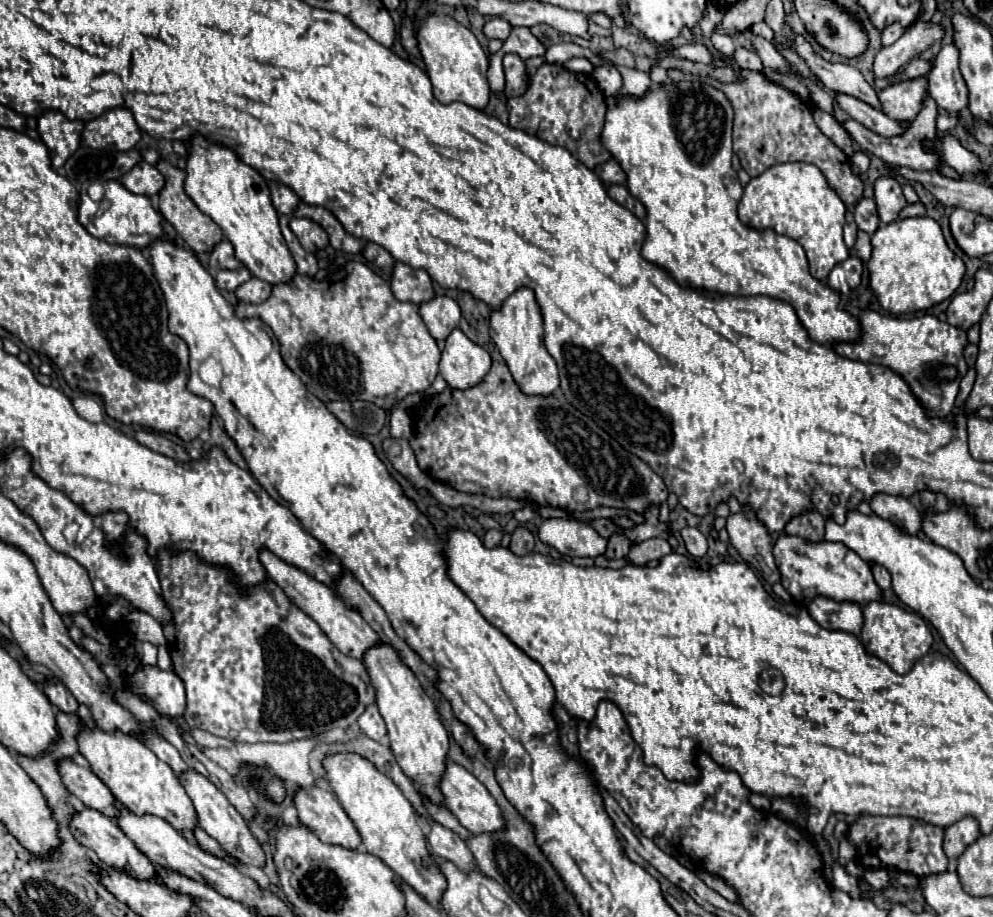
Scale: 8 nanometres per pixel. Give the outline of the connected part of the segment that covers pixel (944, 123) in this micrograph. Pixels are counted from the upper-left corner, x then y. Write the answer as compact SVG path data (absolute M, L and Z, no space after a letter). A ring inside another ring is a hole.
M938 114L936 118L936 129L943 133L950 132L957 125L959 119L958 116L951 117Z

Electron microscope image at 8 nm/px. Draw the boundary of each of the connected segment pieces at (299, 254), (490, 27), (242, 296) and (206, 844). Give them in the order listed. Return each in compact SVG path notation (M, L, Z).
M281 216L281 218L279 218L279 226L281 226L281 232L283 232L283 236L285 236L285 242L287 242L291 254L293 254L293 258L295 258L295 262L297 262L297 272L313 278L313 276L317 274L317 258L301 248L297 236L295 236L295 234L291 232L291 228L289 228L289 216Z
M493 18L485 24L485 34L489 38L505 38L505 20L503 18Z
M251 278L249 282L241 284L241 288L235 290L235 296L241 302L249 302L249 304L261 304L271 296L271 286L259 278Z
M195 826L195 830L193 830L193 836L195 836L195 842L197 842L197 846L201 846L205 852L209 852L209 854L213 854L213 856L217 856L217 858L221 858L221 860L227 860L227 862L231 862L233 866L241 866L241 862L237 860L237 858L233 858L233 856L229 856L223 848L221 848L221 844L217 842L217 840L213 840L203 828L199 828L199 826Z

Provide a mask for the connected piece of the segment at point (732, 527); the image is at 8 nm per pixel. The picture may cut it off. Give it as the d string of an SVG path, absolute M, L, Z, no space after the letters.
M743 504L741 512L727 518L727 532L731 546L747 564L755 566L769 584L779 582L779 572L771 554L771 534L767 532L767 526L755 516L749 504Z

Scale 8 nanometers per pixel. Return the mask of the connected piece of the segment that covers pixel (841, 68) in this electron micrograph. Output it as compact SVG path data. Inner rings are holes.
M793 32L793 48L799 54L799 58L809 66L811 74L815 74L817 80L823 82L823 86L827 86L831 92L843 92L843 94L855 96L855 98L867 102L869 106L881 110L881 102L877 98L875 88L867 84L867 80L855 66L841 64L841 62L829 62L829 60L821 58L813 50L809 40L795 32Z

